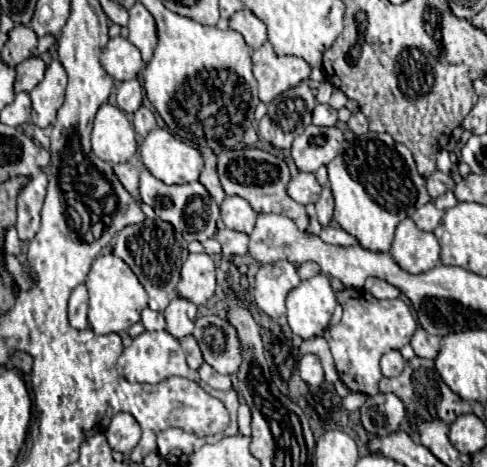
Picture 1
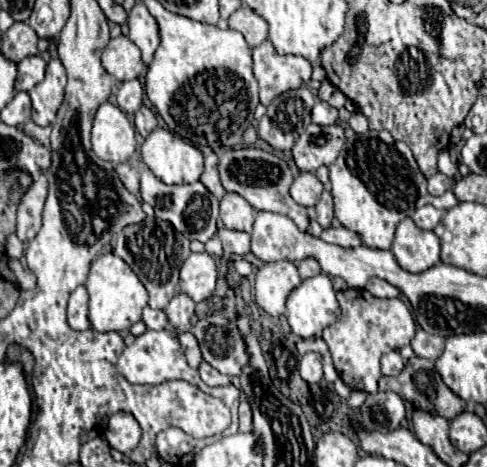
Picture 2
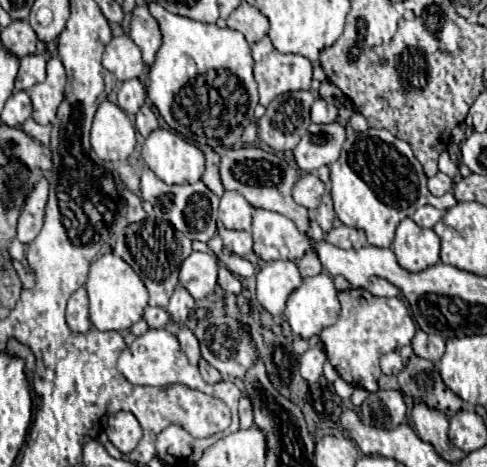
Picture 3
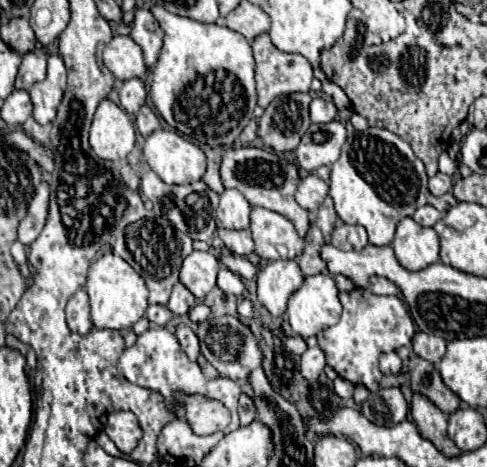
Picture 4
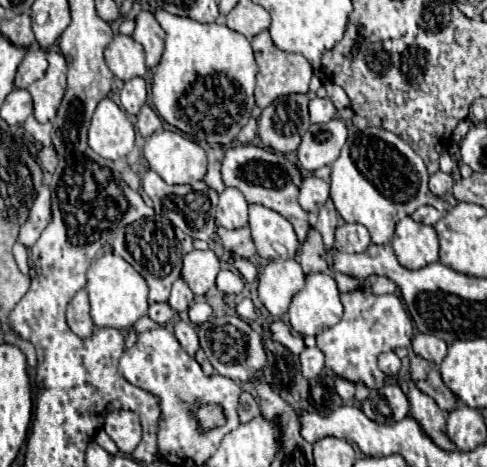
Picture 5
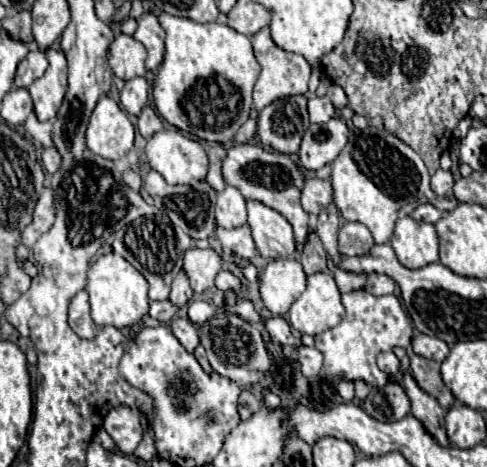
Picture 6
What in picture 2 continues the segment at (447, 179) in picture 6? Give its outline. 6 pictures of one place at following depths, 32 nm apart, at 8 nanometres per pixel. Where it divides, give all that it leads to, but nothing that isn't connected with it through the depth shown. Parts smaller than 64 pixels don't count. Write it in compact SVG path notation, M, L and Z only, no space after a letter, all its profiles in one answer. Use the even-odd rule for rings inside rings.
M436 172L434 176L428 178L428 192L432 196L442 196L446 190L452 190L454 188L454 180L444 176L442 172Z

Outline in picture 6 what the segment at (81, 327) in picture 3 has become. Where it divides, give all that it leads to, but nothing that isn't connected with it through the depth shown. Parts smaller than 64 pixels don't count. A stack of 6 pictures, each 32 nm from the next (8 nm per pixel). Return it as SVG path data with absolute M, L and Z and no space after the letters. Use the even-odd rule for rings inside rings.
M80 290L68 308L68 324L80 338L92 338L98 332L98 326L90 318L90 304L88 304L88 292Z

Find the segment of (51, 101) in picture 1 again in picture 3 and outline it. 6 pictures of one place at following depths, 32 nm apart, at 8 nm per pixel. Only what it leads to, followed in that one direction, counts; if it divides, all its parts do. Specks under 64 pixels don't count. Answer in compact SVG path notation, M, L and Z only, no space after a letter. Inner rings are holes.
M60 58L48 60L46 80L40 84L34 84L30 90L32 98L32 118L38 124L50 124L56 118L56 110L64 98L64 86L66 86L66 72L60 62Z

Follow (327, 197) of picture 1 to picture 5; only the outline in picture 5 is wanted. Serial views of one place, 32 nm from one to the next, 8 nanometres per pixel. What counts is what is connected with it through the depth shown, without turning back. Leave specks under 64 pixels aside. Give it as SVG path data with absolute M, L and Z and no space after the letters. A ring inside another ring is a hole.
M328 200L328 202L320 208L320 212L318 212L318 222L316 222L316 228L320 230L326 248L332 248L332 246L334 246L334 230L336 230L336 224L338 224L338 212L336 212L332 200Z

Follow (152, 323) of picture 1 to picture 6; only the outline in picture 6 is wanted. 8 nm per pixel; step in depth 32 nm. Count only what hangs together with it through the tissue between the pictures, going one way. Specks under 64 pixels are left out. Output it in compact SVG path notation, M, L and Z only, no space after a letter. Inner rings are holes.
M164 300L164 302L150 302L150 316L156 318L158 322L162 322L162 324L170 322L176 314L178 314L178 308L172 306L170 300Z

